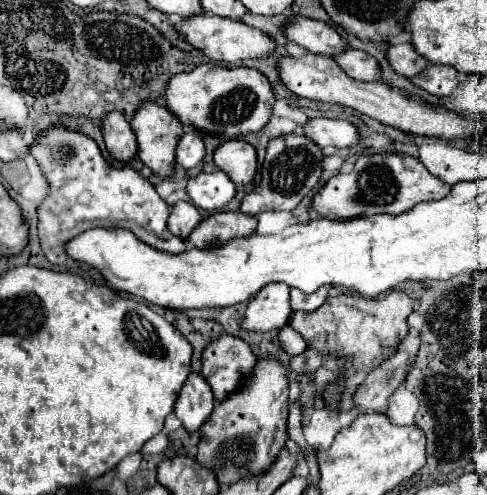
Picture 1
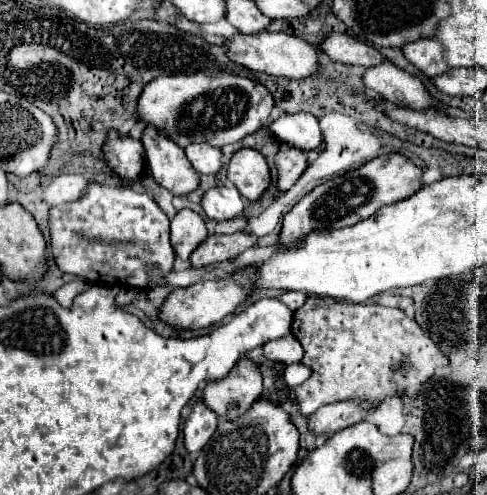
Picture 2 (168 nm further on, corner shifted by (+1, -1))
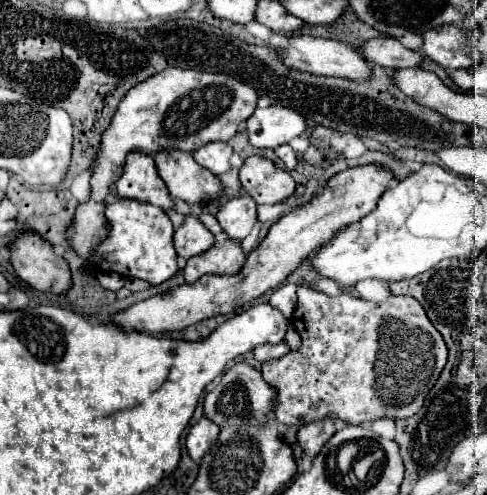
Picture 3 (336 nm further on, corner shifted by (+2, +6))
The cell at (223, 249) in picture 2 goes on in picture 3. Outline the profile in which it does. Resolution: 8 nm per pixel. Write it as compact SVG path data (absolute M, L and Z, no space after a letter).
M227 237L225 241L217 241L213 249L207 249L205 253L191 257L183 273L185 281L193 283L207 273L219 273L219 275L237 273L243 267L243 263L245 263L245 253L241 241L229 241Z

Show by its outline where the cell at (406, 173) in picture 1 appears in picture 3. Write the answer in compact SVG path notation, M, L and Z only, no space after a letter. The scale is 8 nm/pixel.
M361 165L333 175L309 203L283 215L269 229L267 237L259 243L259 247L247 255L241 273L229 277L213 277L213 275L201 277L193 285L183 283L179 287L169 289L167 293L153 295L141 303L135 303L127 311L119 313L115 323L119 323L123 329L165 333L165 331L181 331L193 323L199 323L215 315L233 313L237 307L261 297L267 289L279 287L279 283L283 283L285 277L305 257L309 257L309 253L313 253L319 245L325 245L329 239L333 239L335 231L371 213L379 197L389 189L389 183L393 179L395 175L381 165Z

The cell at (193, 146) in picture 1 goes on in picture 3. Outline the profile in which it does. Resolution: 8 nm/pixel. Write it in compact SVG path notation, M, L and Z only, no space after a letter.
M217 141L217 143L207 143L199 149L195 149L193 157L199 165L209 169L213 175L221 175L221 173L229 171L231 153L233 153L233 149L227 143Z

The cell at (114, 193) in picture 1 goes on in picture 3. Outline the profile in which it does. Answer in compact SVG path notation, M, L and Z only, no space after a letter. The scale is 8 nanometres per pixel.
M115 197L115 199L107 199L105 201L105 217L107 217L107 239L101 241L101 245L93 251L93 259L91 265L93 269L101 271L101 273L119 273L125 279L145 279L149 281L149 285L159 285L163 281L167 281L169 277L173 277L177 273L177 253L173 247L173 223L169 221L167 213L161 207L155 207L151 203L143 203L137 199L125 199L125 197Z

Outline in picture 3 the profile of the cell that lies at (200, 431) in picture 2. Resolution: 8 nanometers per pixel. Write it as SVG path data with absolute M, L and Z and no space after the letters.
M201 417L187 433L187 439L185 439L185 445L187 445L187 451L191 455L191 459L195 463L201 461L201 457L209 451L209 447L215 443L217 439L217 433L219 433L219 427L213 425L213 421L207 421L207 417Z

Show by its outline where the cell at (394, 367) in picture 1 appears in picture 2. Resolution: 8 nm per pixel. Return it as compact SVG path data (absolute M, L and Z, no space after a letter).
M328 404L308 418L308 428L312 434L332 436L338 430L358 424L364 416L366 408L362 408L362 404Z

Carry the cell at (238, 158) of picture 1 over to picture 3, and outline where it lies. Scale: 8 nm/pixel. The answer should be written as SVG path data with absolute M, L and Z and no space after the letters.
M249 157L239 169L239 181L243 189L255 199L255 203L281 203L295 191L293 177L275 167L265 157Z

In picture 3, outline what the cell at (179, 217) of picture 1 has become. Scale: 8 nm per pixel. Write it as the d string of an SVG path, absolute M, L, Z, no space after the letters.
M187 215L183 225L179 229L175 229L175 235L173 235L173 241L175 241L175 251L179 257L195 257L203 251L207 251L215 237L201 225L199 217L195 215Z

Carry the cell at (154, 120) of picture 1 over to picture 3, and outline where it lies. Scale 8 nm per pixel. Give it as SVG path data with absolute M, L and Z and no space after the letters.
M163 149L155 155L155 167L173 199L195 205L221 195L221 181L197 165L191 153L179 149Z

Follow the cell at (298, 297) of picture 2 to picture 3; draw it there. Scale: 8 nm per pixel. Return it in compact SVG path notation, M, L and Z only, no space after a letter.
M285 283L285 285L277 287L277 289L275 289L275 293L271 295L269 303L271 303L273 307L281 309L287 317L291 317L293 309L295 309L295 305L297 305L297 295L295 295L295 289L297 289L297 285L293 285L293 283Z

